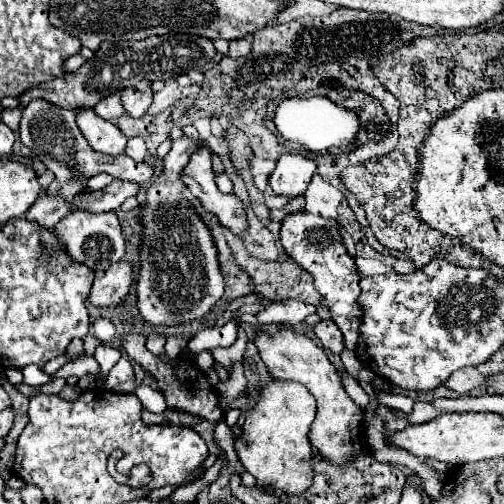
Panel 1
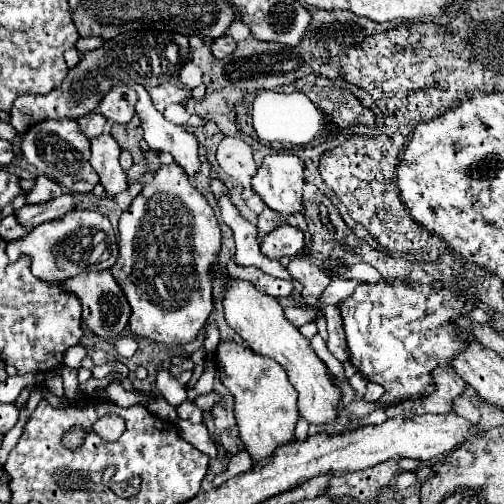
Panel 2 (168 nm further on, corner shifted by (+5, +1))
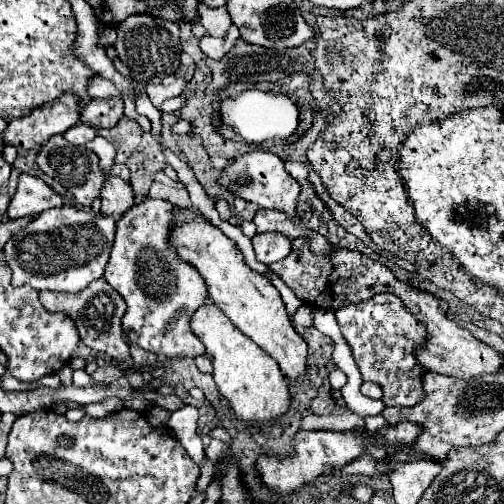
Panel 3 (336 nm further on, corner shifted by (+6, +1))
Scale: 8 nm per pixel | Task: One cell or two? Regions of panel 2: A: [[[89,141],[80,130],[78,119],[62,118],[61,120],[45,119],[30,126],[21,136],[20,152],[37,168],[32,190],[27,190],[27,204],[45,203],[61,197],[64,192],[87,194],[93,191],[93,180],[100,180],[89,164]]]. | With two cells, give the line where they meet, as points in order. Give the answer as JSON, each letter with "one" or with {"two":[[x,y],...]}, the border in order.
{"A":{"two":[[37,175],[41,174],[52,178],[65,191]]}}

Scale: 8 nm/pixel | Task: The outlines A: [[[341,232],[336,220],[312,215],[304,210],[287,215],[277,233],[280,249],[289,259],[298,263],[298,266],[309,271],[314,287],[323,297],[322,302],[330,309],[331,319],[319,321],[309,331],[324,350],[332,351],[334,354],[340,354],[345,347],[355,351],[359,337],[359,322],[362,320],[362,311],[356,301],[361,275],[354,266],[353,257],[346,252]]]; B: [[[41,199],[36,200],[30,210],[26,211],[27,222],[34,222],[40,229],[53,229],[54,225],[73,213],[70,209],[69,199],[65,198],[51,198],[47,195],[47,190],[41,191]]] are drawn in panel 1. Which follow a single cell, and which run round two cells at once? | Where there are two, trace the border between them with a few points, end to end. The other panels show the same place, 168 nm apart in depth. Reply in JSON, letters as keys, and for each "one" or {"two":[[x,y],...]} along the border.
{"A":{"two":[[331,317],[331,321],[342,335],[345,346]]},"B":"one"}

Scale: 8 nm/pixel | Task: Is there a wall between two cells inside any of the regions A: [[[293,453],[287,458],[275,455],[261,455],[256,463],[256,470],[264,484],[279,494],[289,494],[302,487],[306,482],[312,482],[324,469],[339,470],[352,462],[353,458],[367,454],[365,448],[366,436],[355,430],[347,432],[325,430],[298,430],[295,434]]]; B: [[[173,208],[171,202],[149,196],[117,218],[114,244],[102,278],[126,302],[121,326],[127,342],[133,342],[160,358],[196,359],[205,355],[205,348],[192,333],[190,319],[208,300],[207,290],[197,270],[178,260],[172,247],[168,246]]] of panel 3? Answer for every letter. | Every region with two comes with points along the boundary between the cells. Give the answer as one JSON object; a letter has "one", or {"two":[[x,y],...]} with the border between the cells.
{"A":"one","B":"one"}

